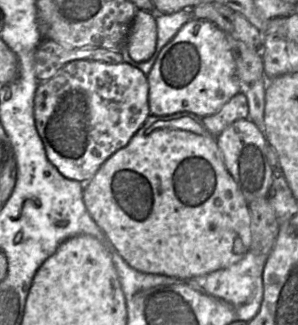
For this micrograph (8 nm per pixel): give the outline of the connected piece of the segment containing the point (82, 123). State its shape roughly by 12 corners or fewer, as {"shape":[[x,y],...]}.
{"shape":[[73,60],[38,84],[36,129],[90,181],[150,114],[147,75]]}

